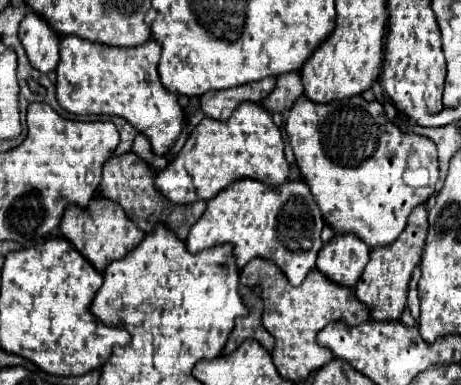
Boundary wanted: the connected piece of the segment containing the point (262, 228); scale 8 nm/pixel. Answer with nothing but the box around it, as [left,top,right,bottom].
[186,180,324,286]

